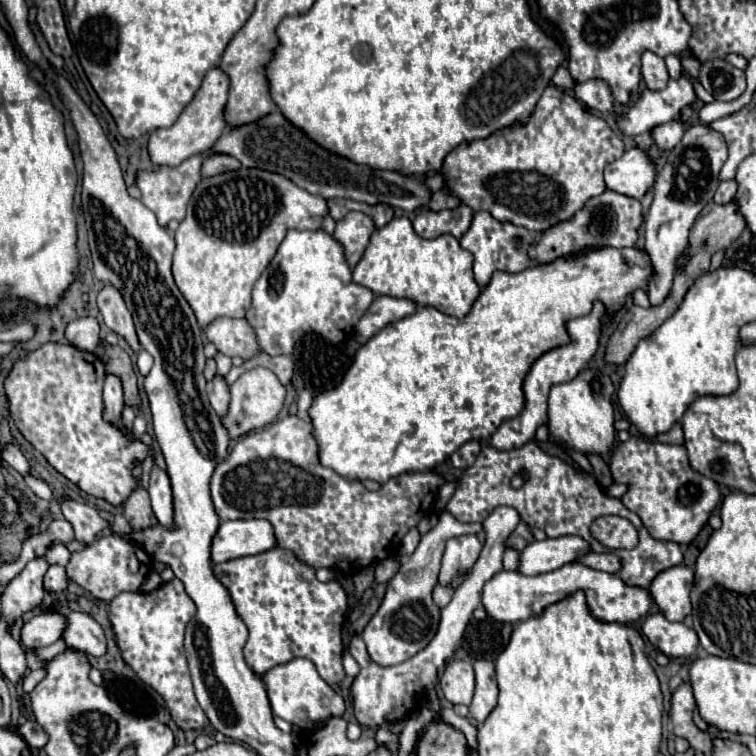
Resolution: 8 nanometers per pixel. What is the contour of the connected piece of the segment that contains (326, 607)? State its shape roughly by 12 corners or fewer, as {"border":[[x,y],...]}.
{"border":[[274,547],[218,563],[258,677],[312,657],[346,677],[348,597]]}

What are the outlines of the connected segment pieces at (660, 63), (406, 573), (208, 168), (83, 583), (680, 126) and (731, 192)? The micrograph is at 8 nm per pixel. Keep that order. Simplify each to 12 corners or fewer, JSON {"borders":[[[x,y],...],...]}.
{"borders":[[[642,53],[642,79],[650,89],[664,89],[670,79],[664,59]],[[444,511],[402,561],[362,631],[374,663],[398,665],[430,643],[444,543],[476,535]],[[210,155],[202,165],[204,177],[240,169],[230,155]],[[120,535],[72,553],[66,575],[92,597],[138,591],[152,561]],[[682,121],[652,129],[660,151],[670,151],[684,135]],[[722,181],[714,203],[730,203],[736,195],[736,181]]]}

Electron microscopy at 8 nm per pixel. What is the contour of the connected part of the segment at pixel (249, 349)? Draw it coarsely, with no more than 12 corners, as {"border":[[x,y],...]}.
{"border":[[218,317],[206,337],[228,357],[260,353],[246,319]]}

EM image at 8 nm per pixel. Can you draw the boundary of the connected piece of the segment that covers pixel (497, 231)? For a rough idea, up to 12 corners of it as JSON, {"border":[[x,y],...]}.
{"border":[[474,213],[460,245],[486,287],[494,271],[520,273],[532,233]]}

